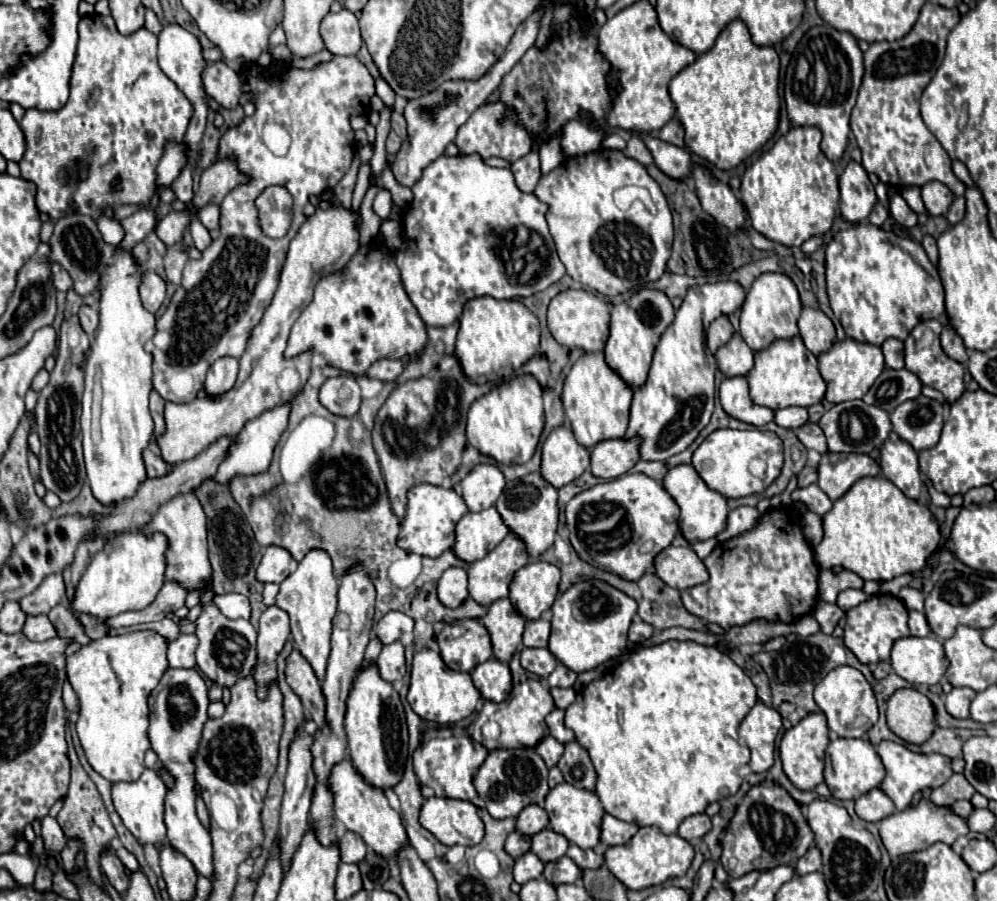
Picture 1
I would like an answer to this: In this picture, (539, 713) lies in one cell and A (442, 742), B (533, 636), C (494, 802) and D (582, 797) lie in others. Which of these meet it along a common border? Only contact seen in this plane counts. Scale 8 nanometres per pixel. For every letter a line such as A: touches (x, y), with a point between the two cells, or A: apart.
A: touches (477, 741)
B: apart
C: touches (510, 747)
D: apart

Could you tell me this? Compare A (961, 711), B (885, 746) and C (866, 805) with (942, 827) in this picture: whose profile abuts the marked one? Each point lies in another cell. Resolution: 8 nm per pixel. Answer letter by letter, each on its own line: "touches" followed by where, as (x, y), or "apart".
A: apart
B: touches (903, 809)
C: touches (886, 816)

